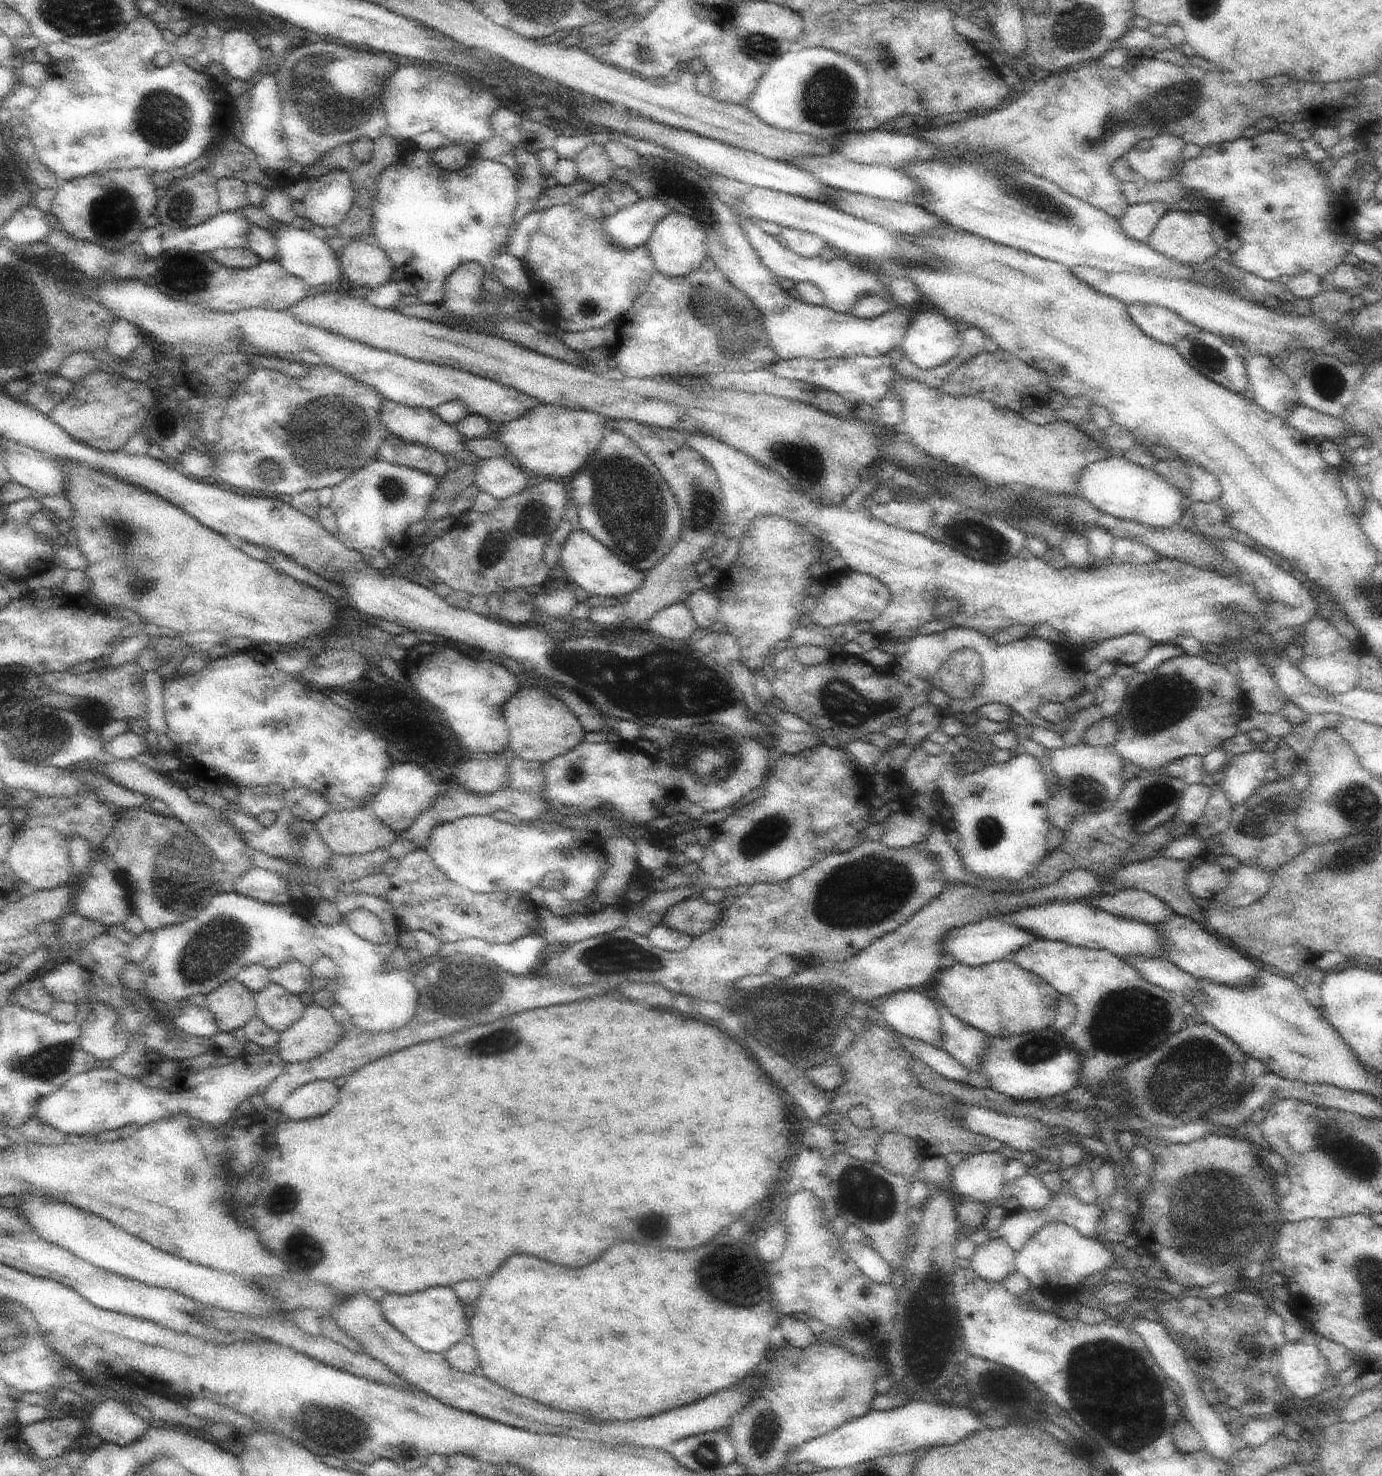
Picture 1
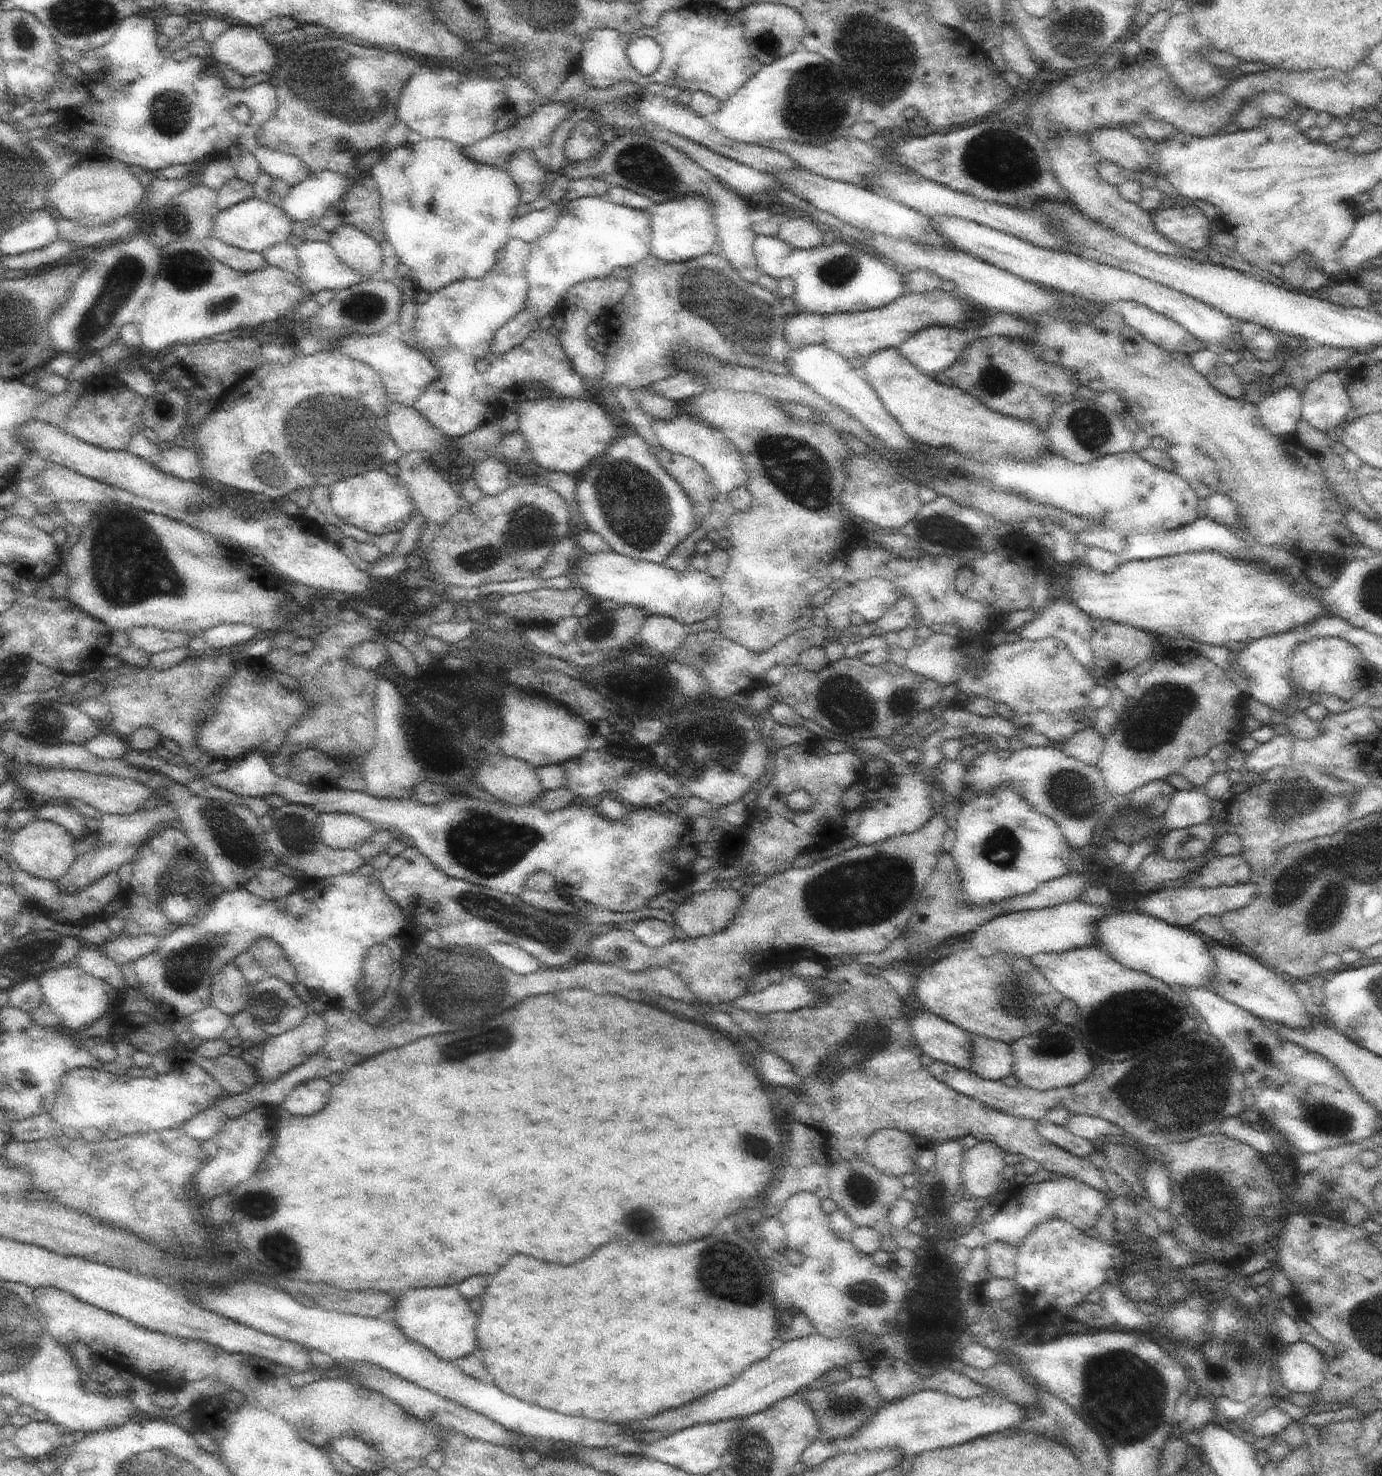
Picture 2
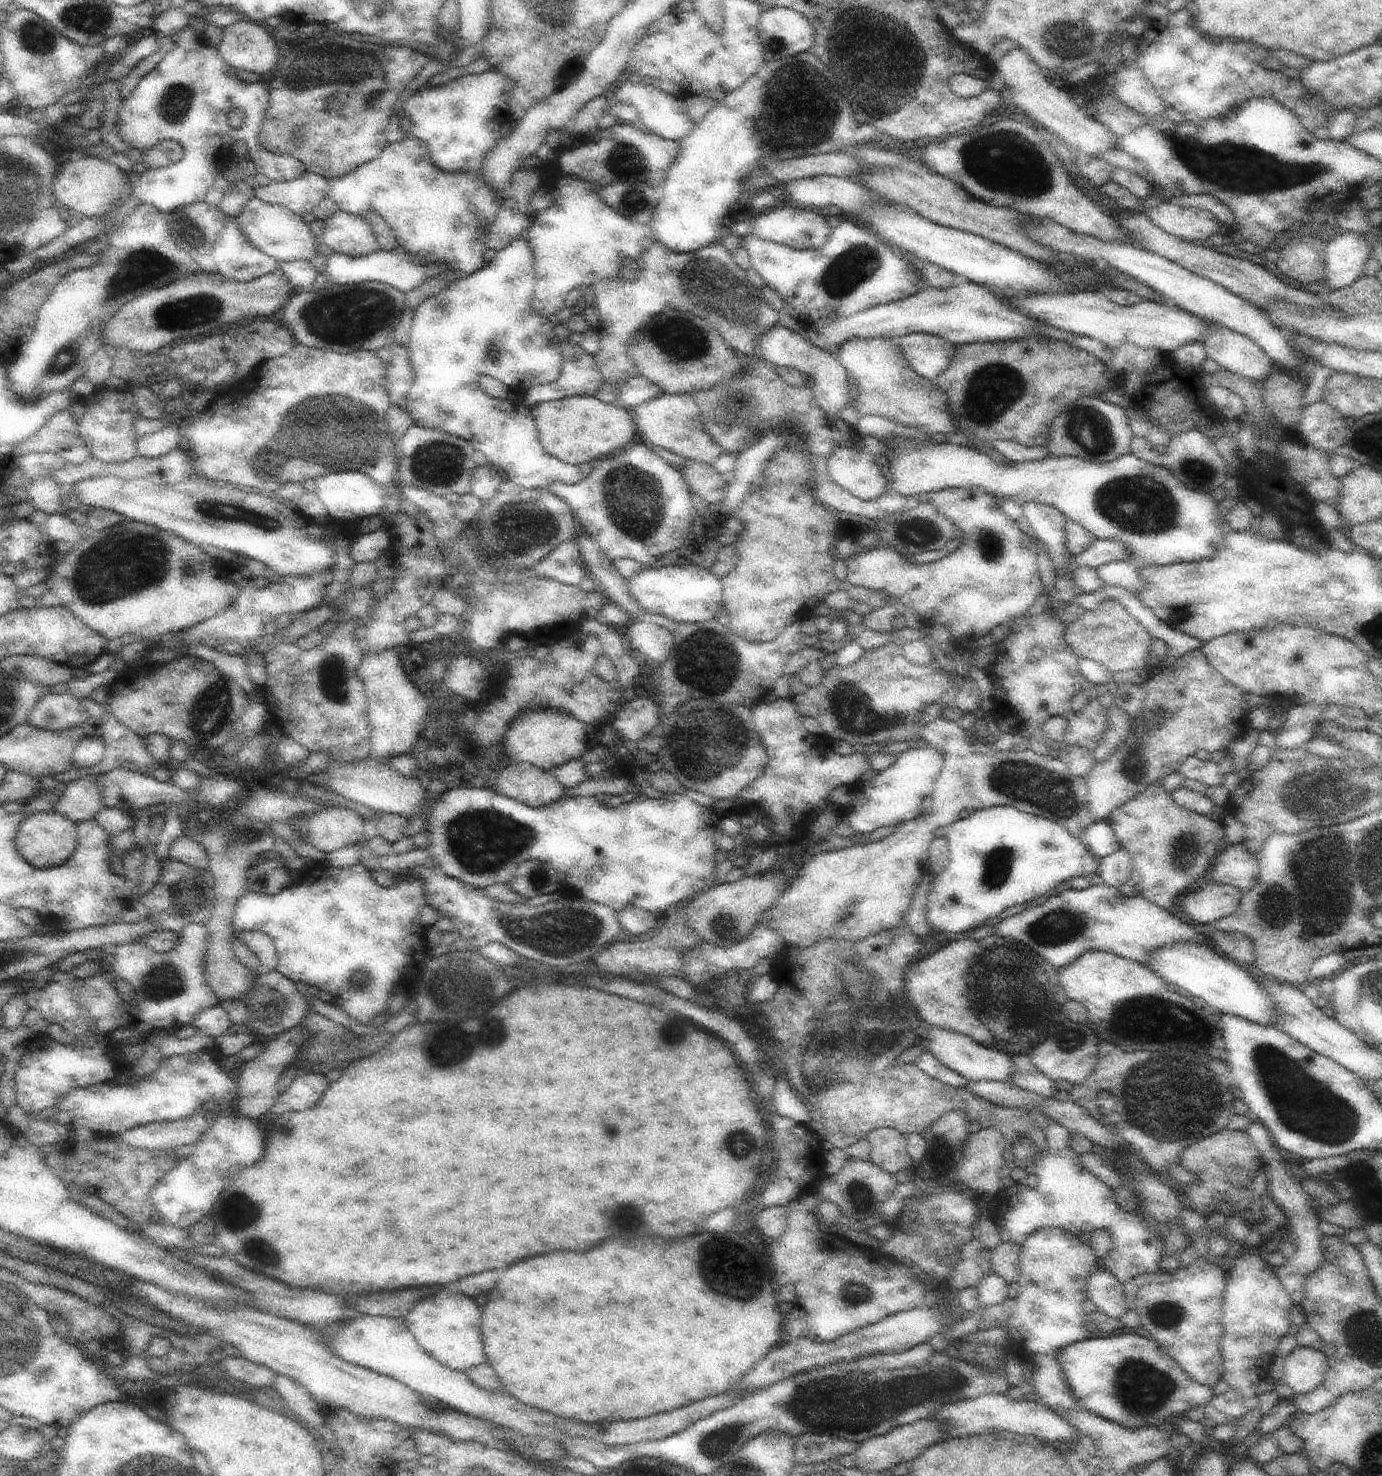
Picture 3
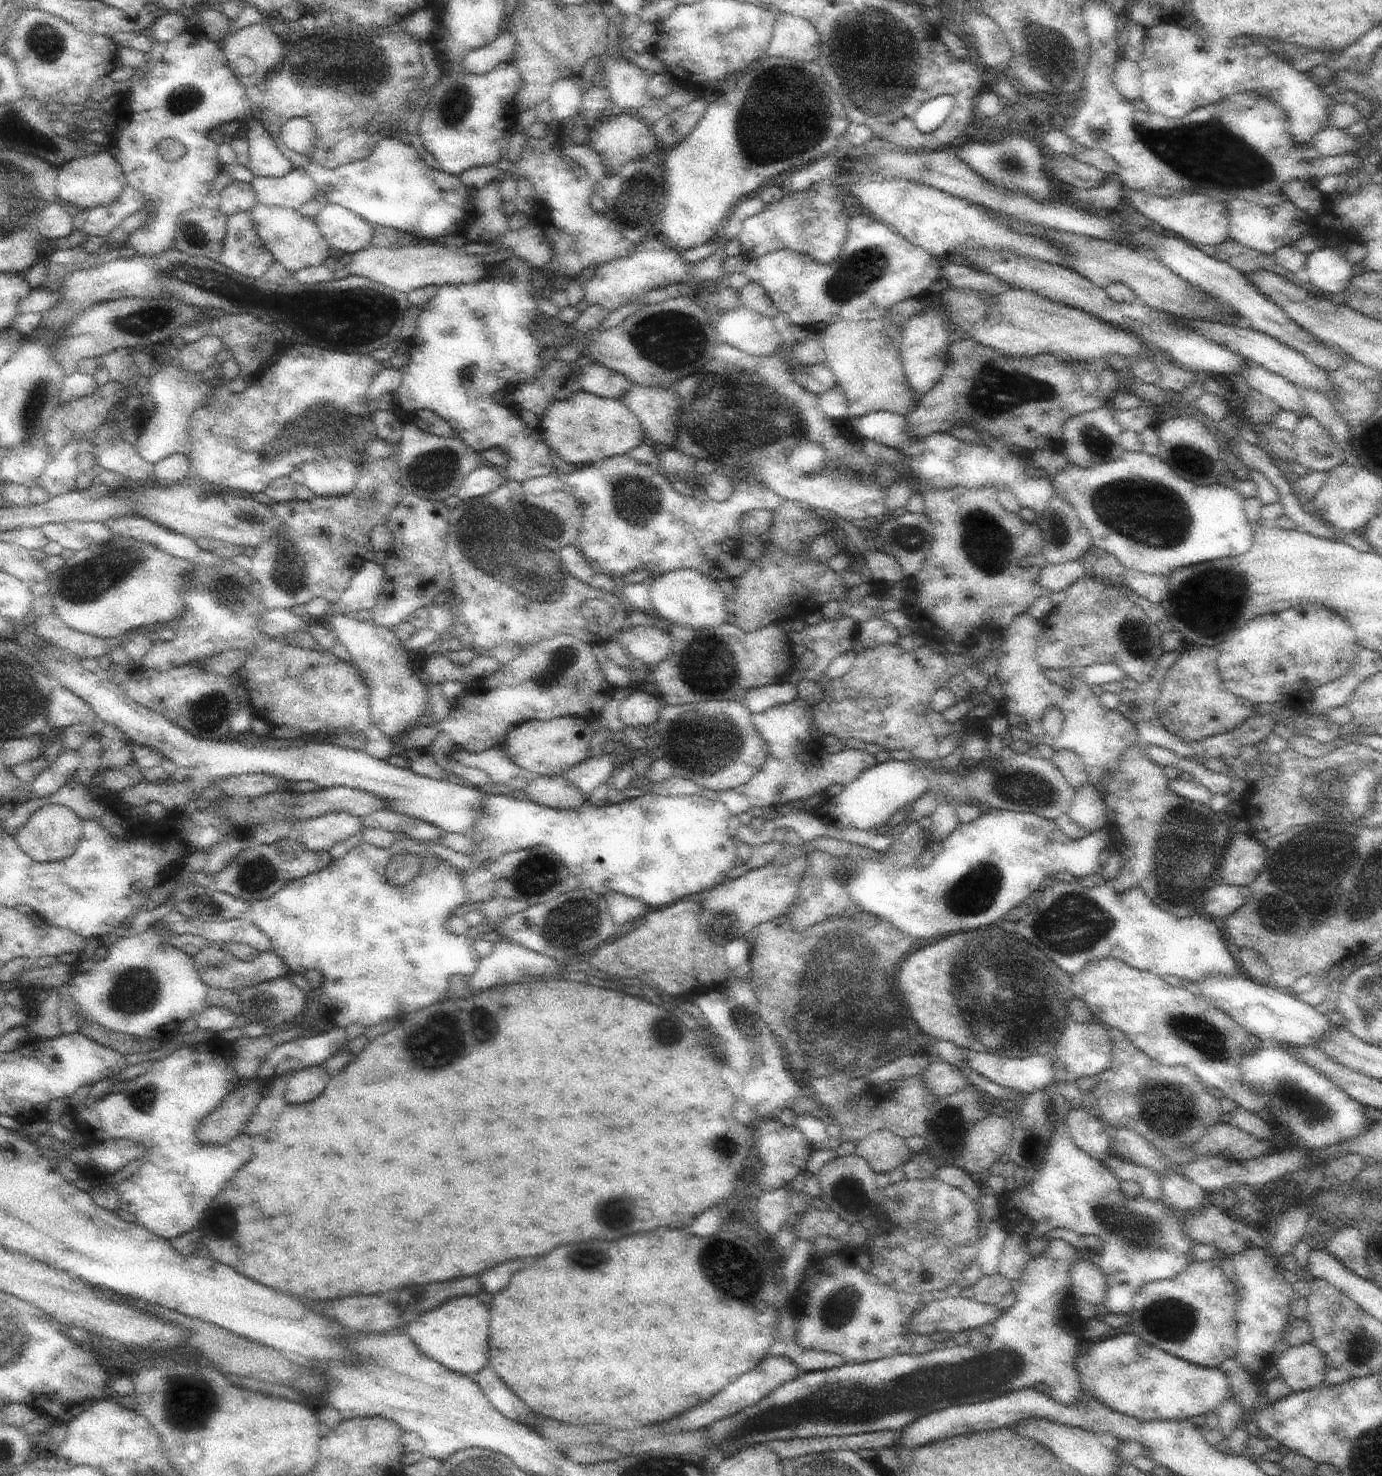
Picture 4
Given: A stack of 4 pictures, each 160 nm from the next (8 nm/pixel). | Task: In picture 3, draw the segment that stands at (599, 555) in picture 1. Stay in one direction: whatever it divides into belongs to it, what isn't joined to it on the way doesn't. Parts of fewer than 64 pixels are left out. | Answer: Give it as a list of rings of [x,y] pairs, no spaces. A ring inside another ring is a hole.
[[[692,563],[684,566],[663,566],[644,569],[633,579],[625,580],[626,588],[642,611],[662,615],[685,623],[701,623],[722,612],[723,580],[710,569]]]

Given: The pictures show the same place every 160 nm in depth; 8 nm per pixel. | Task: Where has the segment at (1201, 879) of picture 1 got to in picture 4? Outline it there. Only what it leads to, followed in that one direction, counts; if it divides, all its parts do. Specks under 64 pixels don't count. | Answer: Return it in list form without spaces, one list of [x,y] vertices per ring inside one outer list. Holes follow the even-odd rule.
[[[1233,830],[1221,865],[1221,876],[1229,885],[1250,887],[1266,866],[1266,847],[1250,832]]]

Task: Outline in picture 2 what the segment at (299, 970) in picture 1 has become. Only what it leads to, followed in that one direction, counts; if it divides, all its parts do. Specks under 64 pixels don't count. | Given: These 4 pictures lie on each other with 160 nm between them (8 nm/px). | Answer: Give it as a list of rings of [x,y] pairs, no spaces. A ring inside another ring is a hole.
[[[263,938],[255,942],[249,950],[254,960],[267,972],[268,976],[276,977],[294,986],[301,982],[294,965],[283,953],[279,944],[272,939]]]

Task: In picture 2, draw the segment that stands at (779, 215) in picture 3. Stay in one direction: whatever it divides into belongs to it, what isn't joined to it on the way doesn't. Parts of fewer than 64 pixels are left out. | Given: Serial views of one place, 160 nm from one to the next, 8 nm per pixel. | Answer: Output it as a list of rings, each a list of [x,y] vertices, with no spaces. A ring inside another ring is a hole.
[[[792,218],[779,226],[778,236],[797,249],[811,249],[824,244],[822,232],[816,221],[808,218]]]

